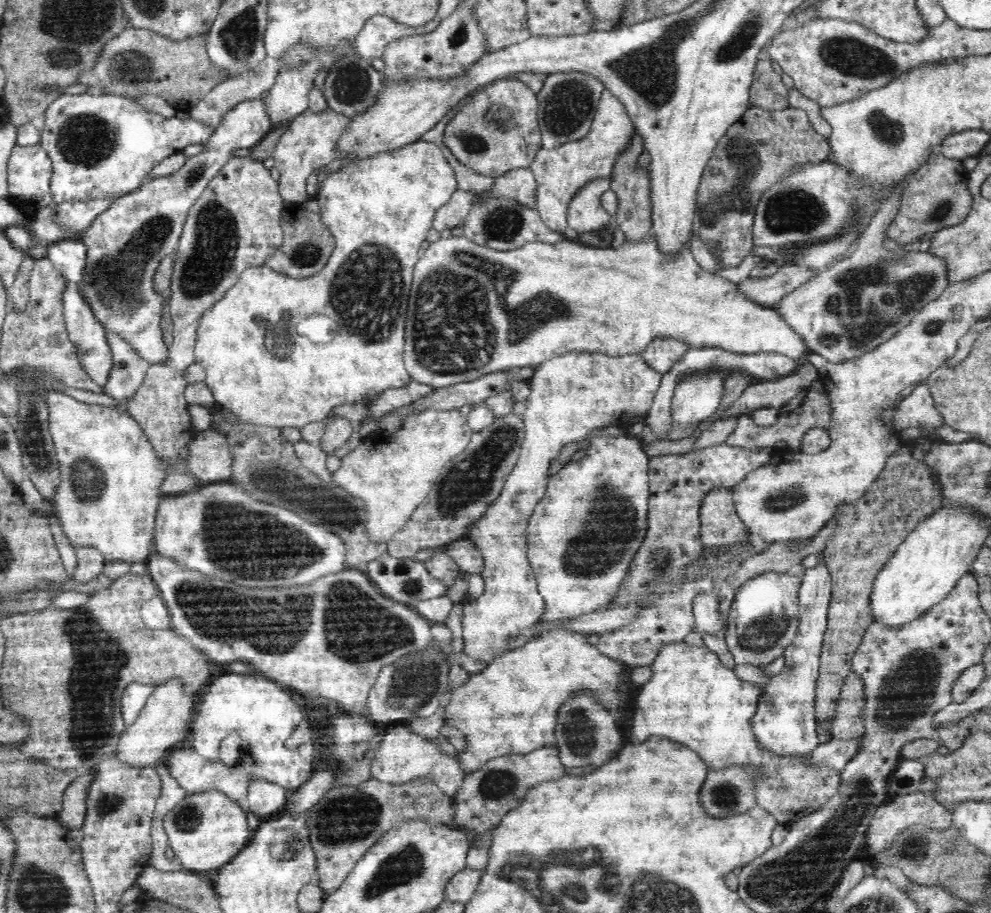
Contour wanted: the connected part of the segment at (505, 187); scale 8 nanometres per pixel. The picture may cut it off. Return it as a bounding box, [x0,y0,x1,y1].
[491,167,536,208]

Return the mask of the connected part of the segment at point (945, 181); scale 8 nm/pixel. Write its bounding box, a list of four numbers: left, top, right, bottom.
[885,151,973,245]

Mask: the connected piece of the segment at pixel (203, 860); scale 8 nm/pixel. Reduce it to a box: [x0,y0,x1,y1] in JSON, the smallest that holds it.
[163,790,250,872]

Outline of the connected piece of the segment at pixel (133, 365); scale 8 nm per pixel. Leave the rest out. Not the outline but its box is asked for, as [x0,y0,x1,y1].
[102,330,150,401]

